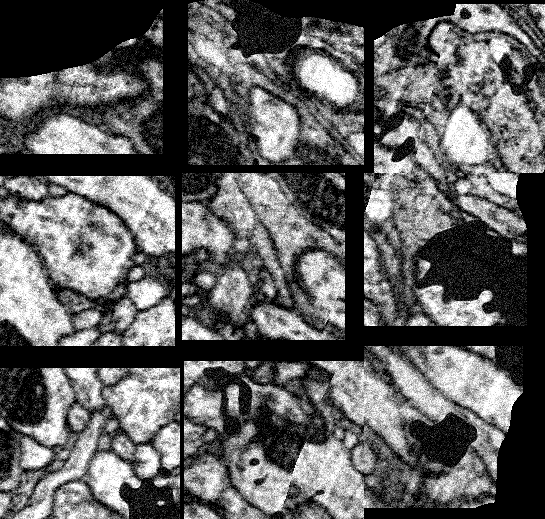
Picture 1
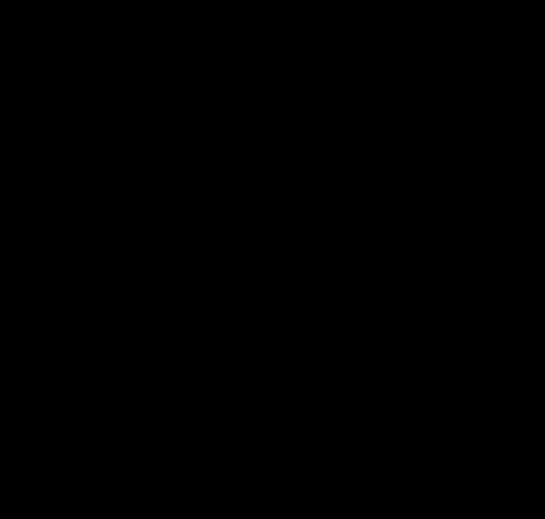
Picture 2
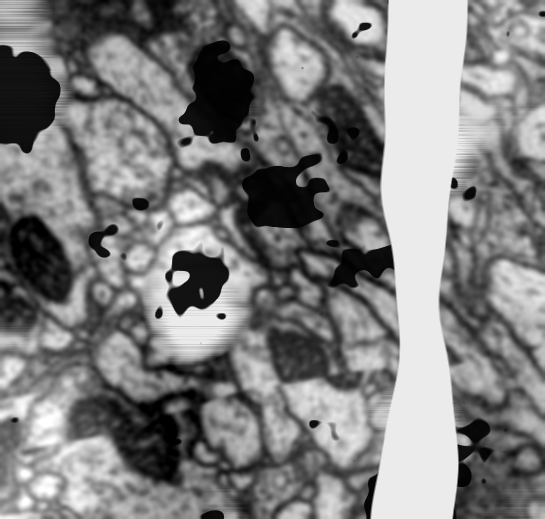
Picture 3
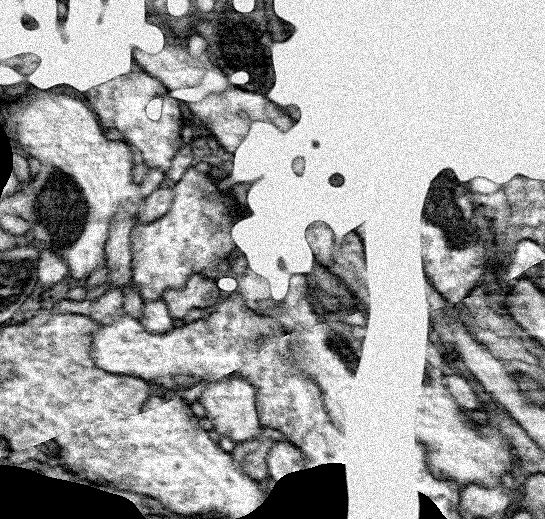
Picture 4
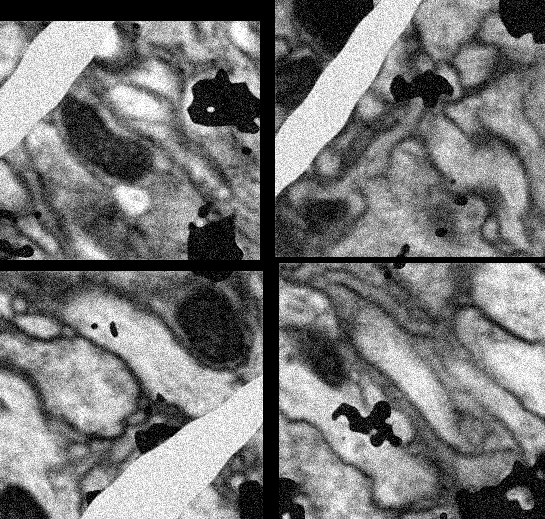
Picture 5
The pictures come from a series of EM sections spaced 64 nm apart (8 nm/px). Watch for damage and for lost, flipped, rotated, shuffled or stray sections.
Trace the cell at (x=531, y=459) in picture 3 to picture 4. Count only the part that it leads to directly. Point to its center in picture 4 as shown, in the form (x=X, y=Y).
(x=533, y=390)

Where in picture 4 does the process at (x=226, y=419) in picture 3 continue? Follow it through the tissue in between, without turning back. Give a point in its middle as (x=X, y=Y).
(x=230, y=406)

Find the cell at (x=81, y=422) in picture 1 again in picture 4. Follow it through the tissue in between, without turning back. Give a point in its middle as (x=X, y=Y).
(x=96, y=280)

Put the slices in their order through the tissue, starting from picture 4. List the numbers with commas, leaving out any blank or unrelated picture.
4, 5, 1, 3

